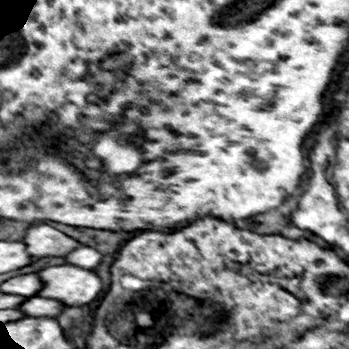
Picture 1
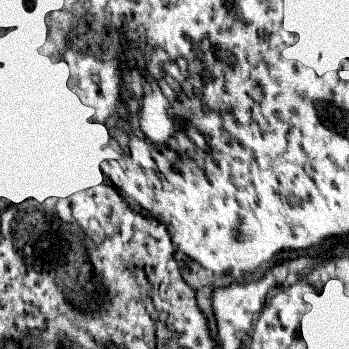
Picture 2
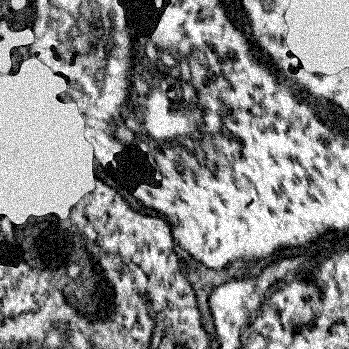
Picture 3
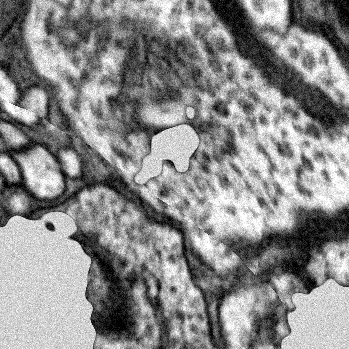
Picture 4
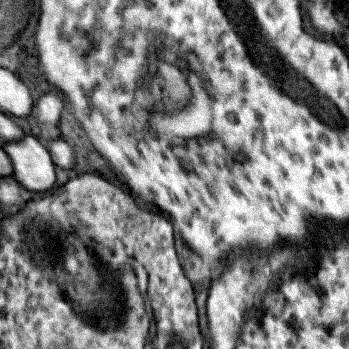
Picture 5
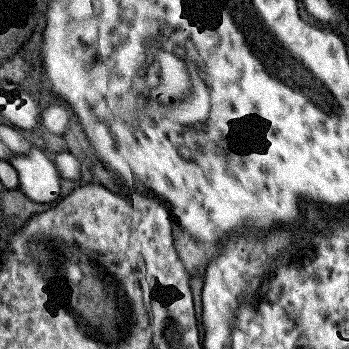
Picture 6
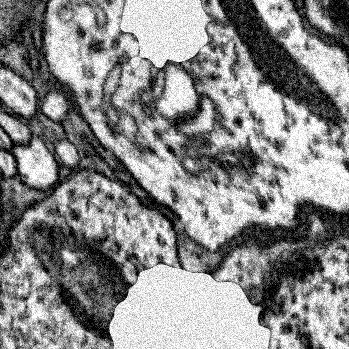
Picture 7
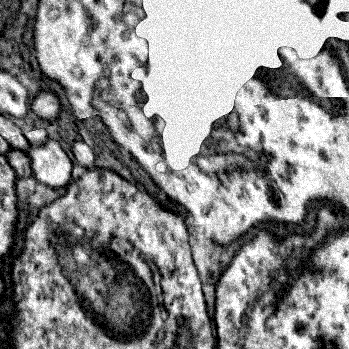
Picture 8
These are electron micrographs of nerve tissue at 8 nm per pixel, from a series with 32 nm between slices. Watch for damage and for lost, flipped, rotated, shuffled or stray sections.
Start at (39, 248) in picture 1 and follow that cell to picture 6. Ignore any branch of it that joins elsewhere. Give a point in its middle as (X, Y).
(55, 121)

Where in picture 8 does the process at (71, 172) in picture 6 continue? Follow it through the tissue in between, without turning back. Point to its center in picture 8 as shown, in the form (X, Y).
(82, 154)

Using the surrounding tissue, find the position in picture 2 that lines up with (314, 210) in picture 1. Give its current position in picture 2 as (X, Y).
(236, 305)

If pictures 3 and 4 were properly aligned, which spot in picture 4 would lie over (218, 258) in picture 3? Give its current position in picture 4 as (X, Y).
(229, 267)

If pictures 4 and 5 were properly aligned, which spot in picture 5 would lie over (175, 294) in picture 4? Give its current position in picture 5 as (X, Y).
(164, 285)

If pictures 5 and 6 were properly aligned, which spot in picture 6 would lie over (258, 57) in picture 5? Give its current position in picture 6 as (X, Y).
(254, 45)

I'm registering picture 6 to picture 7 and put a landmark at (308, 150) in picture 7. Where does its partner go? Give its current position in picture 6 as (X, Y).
(304, 138)

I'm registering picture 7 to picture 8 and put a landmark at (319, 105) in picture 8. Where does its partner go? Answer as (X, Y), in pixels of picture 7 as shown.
(307, 105)

